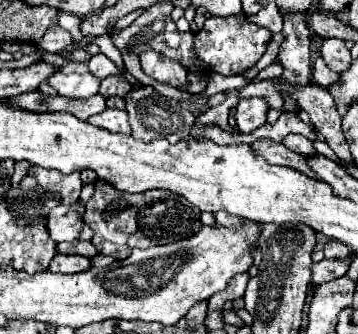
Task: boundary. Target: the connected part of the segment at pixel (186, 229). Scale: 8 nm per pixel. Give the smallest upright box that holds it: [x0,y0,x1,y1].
[83,181,201,259]

